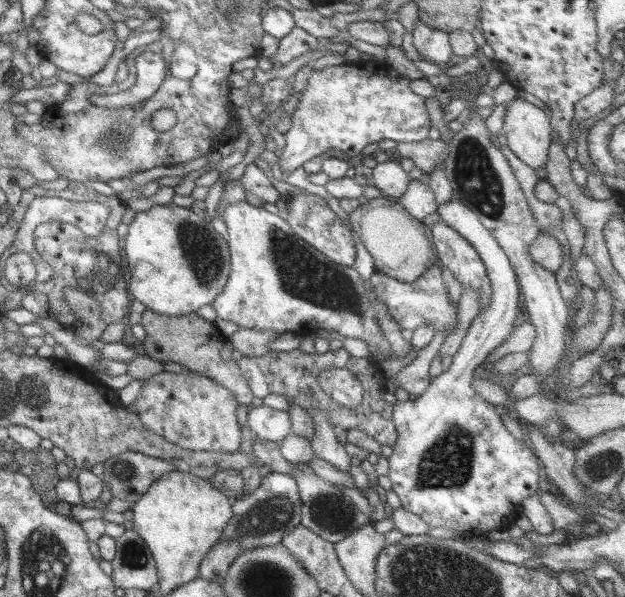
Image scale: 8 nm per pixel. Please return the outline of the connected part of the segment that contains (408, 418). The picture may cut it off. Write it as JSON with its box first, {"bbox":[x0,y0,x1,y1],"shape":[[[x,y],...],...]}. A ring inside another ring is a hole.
{"bbox":[386,198,543,538],"shape":[[[453,198],[436,207],[435,212],[440,218],[439,222],[455,230],[479,255],[490,282],[490,297],[483,312],[475,315],[467,328],[449,368],[430,380],[423,394],[405,402],[393,402],[391,418],[397,435],[391,446],[391,455],[386,458],[389,462],[386,476],[392,482],[391,490],[398,496],[400,507],[418,516],[429,529],[449,528],[459,532],[461,537],[481,538],[490,530],[507,530],[514,525],[515,508],[524,498],[543,488],[541,469],[534,453],[522,440],[511,437],[494,406],[482,400],[471,388],[471,378],[477,376],[487,355],[511,335],[511,327],[520,312],[521,300],[514,268],[489,231],[479,222],[477,215]]]}

